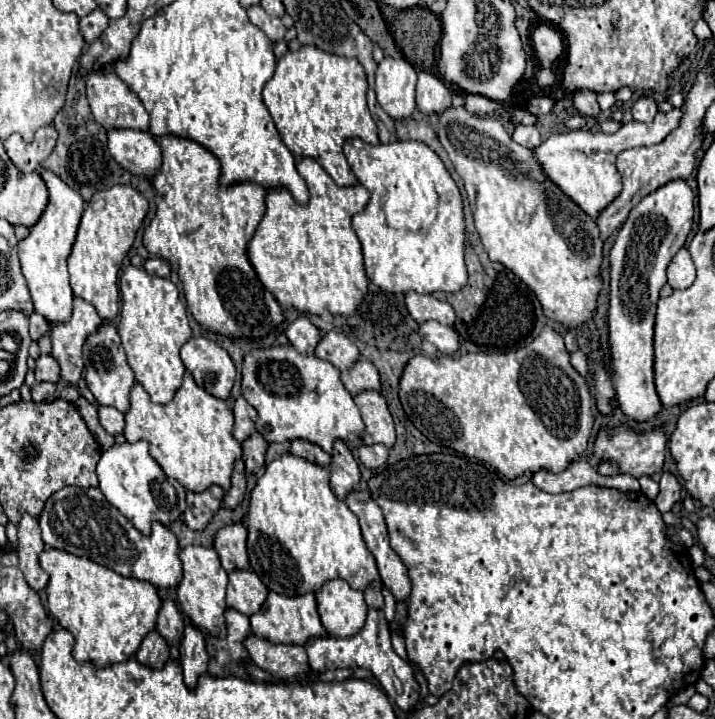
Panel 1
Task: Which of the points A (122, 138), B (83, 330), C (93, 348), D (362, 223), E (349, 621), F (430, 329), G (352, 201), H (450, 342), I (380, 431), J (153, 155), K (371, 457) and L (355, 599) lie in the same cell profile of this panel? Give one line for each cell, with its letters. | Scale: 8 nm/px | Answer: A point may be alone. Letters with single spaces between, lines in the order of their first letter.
A J
B
C
D
E L
F H
G
I
K

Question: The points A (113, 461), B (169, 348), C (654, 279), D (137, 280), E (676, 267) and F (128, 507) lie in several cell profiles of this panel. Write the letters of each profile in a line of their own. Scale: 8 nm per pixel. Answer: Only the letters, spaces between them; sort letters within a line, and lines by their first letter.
A F
B D
C
E

